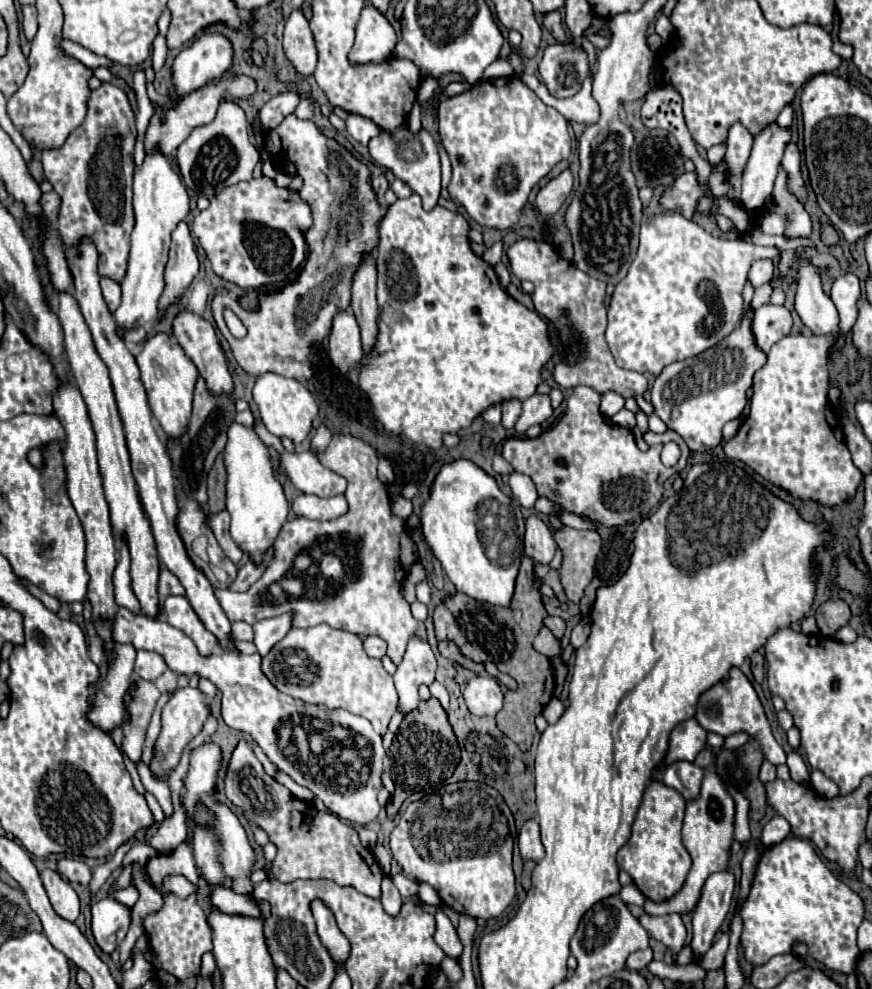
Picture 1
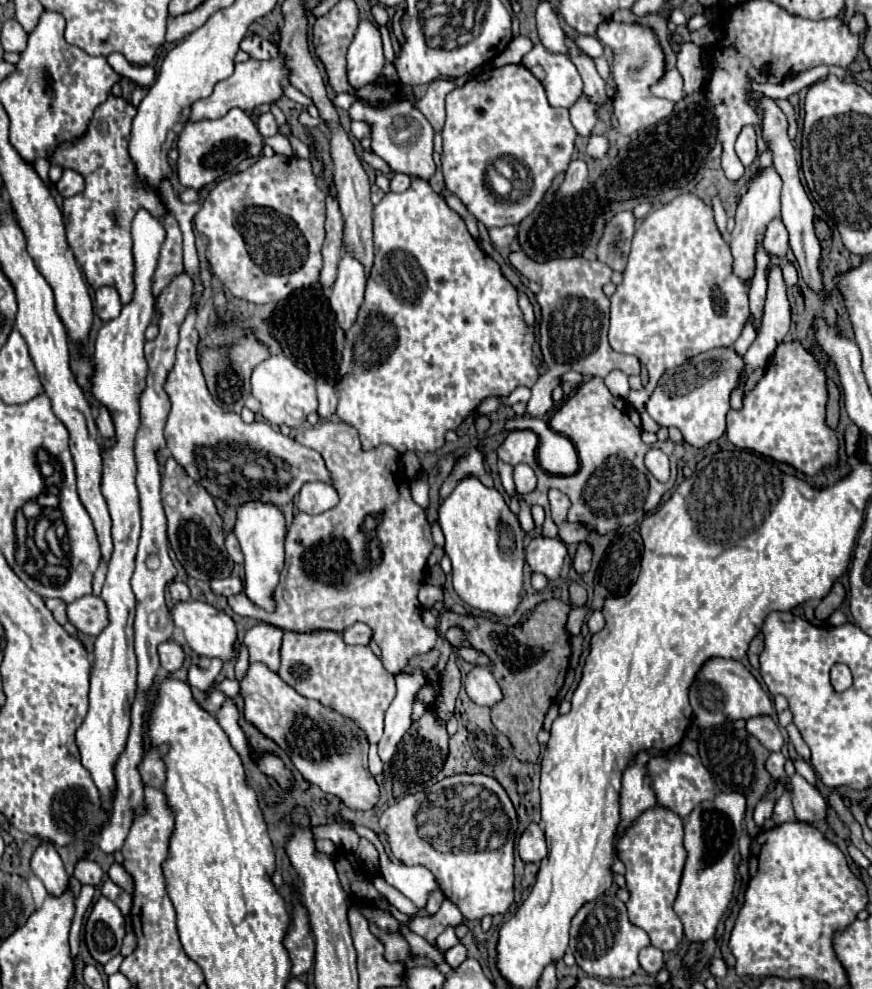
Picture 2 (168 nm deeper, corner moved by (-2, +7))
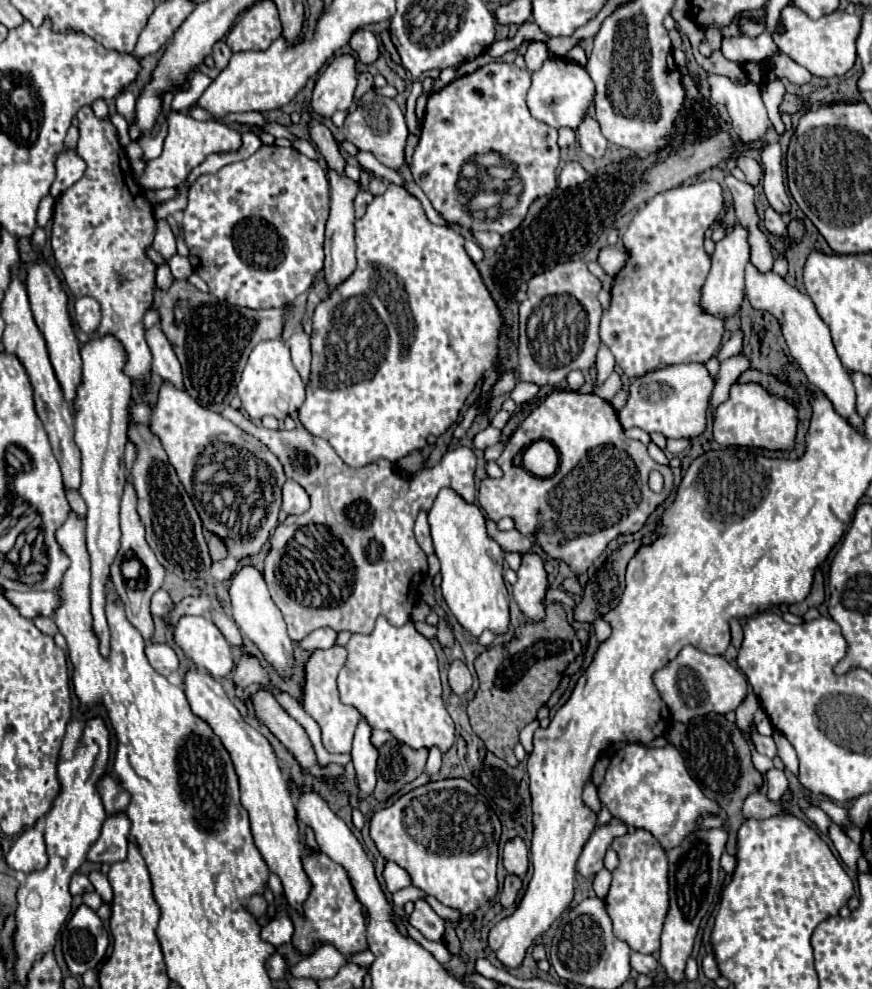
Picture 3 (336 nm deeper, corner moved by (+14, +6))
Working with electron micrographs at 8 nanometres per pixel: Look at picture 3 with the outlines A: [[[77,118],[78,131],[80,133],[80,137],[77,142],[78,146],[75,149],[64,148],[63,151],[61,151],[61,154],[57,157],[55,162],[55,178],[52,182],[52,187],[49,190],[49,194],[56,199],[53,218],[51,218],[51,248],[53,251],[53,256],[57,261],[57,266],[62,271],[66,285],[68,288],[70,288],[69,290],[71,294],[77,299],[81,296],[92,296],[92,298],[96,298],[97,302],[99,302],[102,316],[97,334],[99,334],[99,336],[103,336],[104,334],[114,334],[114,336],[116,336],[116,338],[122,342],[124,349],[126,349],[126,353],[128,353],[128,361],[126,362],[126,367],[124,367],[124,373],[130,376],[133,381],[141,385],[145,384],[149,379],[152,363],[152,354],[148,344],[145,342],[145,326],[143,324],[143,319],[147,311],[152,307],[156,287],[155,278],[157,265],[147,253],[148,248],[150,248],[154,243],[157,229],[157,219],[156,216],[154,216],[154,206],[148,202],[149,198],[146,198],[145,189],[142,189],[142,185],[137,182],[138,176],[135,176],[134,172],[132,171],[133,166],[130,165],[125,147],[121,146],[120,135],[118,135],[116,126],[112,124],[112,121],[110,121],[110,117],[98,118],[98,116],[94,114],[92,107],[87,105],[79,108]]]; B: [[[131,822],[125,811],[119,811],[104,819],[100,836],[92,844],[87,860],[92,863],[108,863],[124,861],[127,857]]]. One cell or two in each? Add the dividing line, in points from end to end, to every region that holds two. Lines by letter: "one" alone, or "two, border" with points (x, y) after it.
A: two, border (75, 149), (75, 153), (85, 164), (83, 174), (55, 198)
B: one

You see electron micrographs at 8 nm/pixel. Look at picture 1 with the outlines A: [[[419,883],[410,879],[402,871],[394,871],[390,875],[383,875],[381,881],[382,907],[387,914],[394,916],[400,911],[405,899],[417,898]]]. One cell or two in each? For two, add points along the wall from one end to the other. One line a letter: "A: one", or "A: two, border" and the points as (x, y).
A: two, border (390, 874), (392, 883), (404, 899)

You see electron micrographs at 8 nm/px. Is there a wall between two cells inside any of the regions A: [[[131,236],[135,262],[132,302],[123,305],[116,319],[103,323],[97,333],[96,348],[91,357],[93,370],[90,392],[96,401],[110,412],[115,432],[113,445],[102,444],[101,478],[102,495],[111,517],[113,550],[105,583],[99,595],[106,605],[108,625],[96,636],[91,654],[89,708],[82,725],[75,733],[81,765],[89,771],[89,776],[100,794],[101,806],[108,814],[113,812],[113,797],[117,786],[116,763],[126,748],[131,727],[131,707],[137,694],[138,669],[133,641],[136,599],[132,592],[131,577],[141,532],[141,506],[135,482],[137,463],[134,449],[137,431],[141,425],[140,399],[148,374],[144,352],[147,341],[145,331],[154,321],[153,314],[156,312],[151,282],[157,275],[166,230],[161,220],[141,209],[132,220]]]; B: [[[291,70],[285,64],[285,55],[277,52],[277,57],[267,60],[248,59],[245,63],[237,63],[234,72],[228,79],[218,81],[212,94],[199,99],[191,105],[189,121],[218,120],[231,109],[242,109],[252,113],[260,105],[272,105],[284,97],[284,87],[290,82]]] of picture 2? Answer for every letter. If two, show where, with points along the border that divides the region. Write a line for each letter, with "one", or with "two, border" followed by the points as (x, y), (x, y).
A: one
B: one

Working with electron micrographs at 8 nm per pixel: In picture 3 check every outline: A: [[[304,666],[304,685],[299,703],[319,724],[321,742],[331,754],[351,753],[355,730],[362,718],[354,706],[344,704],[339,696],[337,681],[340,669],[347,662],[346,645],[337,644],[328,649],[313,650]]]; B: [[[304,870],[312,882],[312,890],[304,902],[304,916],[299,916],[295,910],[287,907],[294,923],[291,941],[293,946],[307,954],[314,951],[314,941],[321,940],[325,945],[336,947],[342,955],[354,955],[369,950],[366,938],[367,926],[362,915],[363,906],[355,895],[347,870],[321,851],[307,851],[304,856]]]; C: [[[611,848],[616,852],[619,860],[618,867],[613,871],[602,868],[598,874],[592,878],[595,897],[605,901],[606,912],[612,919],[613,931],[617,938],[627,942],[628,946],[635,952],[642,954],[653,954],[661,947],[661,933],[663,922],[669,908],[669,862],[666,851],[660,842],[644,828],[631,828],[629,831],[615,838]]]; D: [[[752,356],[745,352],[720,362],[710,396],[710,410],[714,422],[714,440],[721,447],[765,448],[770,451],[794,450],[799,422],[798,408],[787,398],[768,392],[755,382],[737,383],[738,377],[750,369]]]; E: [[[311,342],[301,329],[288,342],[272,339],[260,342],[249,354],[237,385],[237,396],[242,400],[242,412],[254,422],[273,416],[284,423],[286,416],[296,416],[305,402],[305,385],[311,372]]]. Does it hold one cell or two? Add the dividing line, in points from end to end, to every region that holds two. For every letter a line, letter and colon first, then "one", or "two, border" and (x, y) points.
A: one
B: one
C: two, border (611, 871), (611, 880), (605, 900)
D: two, border (736, 383), (731, 386), (728, 397), (711, 410)
E: two, border (286, 343), (292, 364), (304, 385)

